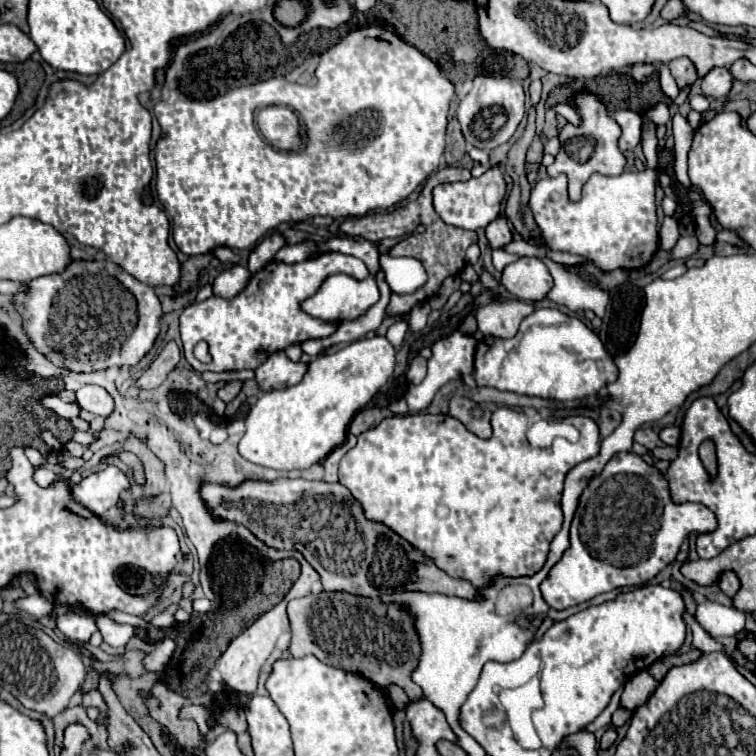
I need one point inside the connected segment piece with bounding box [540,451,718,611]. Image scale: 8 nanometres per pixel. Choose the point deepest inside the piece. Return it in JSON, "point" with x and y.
{"point":[626,529]}

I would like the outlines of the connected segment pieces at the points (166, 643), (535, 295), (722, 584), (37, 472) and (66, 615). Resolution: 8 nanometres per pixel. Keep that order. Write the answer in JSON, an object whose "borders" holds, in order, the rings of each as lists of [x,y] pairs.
{"borders":[[[[164,637],[160,643],[156,643],[156,649],[144,657],[146,673],[162,673],[174,653],[174,647],[176,643],[170,637]]],[[[520,257],[504,267],[500,285],[520,301],[542,301],[552,289],[552,275],[540,259]]],[[[722,571],[720,579],[718,579],[718,587],[724,595],[728,595],[732,599],[736,595],[736,591],[740,589],[740,579],[734,571]]],[[[36,465],[34,467],[34,481],[42,487],[48,487],[54,481],[54,473],[48,471],[44,465]]],[[[54,605],[56,617],[56,627],[58,631],[72,641],[86,643],[86,639],[92,637],[94,633],[94,621],[89,613],[82,613],[71,605]]]]}

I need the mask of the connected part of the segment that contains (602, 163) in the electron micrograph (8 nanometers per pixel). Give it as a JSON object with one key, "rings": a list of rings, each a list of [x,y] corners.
{"rings":[[[588,89],[576,91],[570,101],[568,101],[576,113],[580,115],[580,125],[572,125],[570,121],[558,131],[558,141],[560,141],[560,151],[556,155],[556,161],[548,167],[548,175],[554,177],[558,173],[568,175],[568,195],[572,201],[580,199],[580,189],[588,181],[592,173],[602,173],[602,175],[620,175],[624,171],[626,159],[622,151],[618,149],[618,139],[620,139],[620,125],[608,115],[606,105]]]}

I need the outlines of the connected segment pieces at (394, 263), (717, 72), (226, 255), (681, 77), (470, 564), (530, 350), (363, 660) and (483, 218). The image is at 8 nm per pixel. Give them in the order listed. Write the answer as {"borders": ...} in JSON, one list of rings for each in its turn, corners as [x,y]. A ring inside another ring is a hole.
{"borders":[[[[380,255],[380,267],[386,275],[386,281],[394,293],[412,293],[416,291],[426,279],[426,271],[418,259],[412,257],[388,257]],[[406,279],[406,281],[402,281]]],[[[714,67],[702,79],[702,93],[706,97],[726,97],[732,87],[732,75],[726,67]]],[[[216,247],[216,249],[214,249],[214,255],[216,255],[220,261],[226,261],[226,263],[237,264],[240,261],[240,257],[238,257],[230,247]]],[[[674,59],[668,63],[668,69],[672,71],[678,87],[684,87],[688,83],[694,83],[698,77],[696,77],[696,69],[694,69],[694,63],[690,59]]],[[[500,407],[494,411],[492,437],[480,439],[452,415],[392,415],[364,431],[356,447],[344,455],[340,463],[340,483],[348,487],[354,499],[364,507],[366,519],[384,523],[388,529],[396,531],[402,539],[412,543],[416,551],[428,555],[436,567],[452,577],[468,579],[478,587],[498,573],[510,577],[532,575],[542,567],[548,545],[562,525],[560,495],[564,475],[576,463],[598,455],[600,449],[600,433],[594,419],[572,415],[570,421],[578,427],[580,441],[570,443],[558,439],[550,451],[538,451],[526,439],[526,429],[536,419],[536,413],[530,415],[528,411]],[[494,513],[504,521],[494,523]]],[[[538,309],[522,321],[520,331],[512,339],[486,337],[478,343],[474,379],[476,385],[480,387],[494,387],[500,391],[514,391],[520,395],[530,395],[540,399],[574,401],[586,395],[594,395],[608,383],[614,383],[618,379],[618,367],[614,365],[612,357],[606,353],[598,335],[590,327],[586,327],[580,319],[568,317],[558,309]]],[[[342,591],[308,595],[288,603],[288,619],[292,625],[290,653],[292,657],[316,655],[322,663],[346,671],[356,671],[380,687],[398,685],[416,701],[422,689],[412,683],[412,671],[420,661],[422,647],[414,625],[414,615],[400,603],[384,603]]],[[[492,167],[478,179],[472,177],[470,181],[464,183],[442,183],[434,187],[434,209],[444,223],[476,231],[486,227],[492,219],[498,217],[504,195],[506,195],[506,181],[502,177],[502,171],[498,167]]]]}

